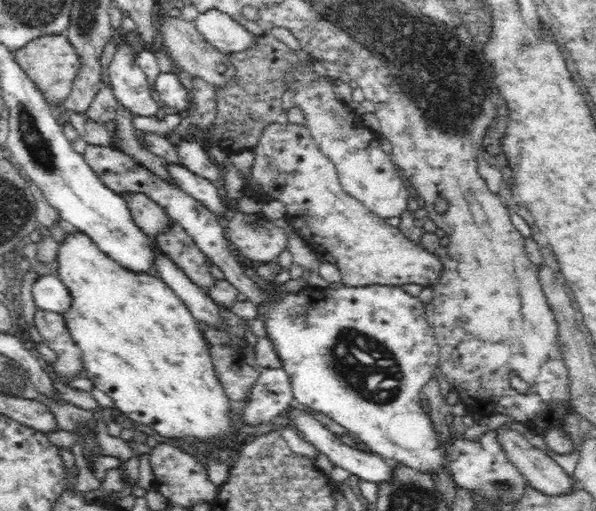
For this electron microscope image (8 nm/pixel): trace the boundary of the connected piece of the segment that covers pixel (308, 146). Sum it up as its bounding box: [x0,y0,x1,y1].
[238,121,441,287]

